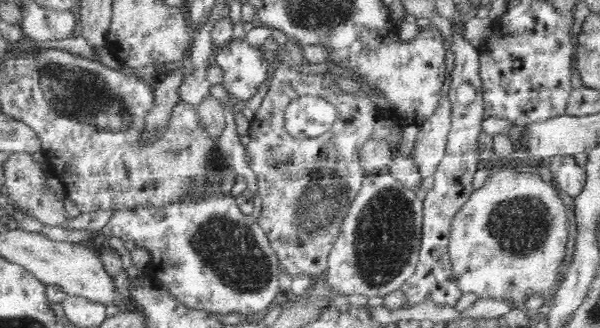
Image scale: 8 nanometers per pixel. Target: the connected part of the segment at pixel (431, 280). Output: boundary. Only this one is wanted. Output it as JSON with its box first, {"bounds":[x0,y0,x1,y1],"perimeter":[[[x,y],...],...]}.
{"bounds":[399,22,486,308],"perimeter":[[[451,22],[451,26],[454,31],[454,42],[452,42],[451,49],[455,56],[455,68],[449,79],[451,86],[448,95],[452,110],[451,128],[446,140],[445,153],[433,174],[434,186],[427,191],[423,200],[423,231],[418,264],[410,280],[399,288],[403,294],[404,308],[412,308],[422,302],[454,308],[462,298],[462,289],[458,287],[458,281],[452,269],[448,246],[453,221],[476,190],[474,174],[479,169],[481,161],[478,158],[478,136],[480,132],[483,132],[482,122],[484,122],[486,113],[483,102],[483,85],[479,76],[478,49],[462,35],[460,25]]]}

